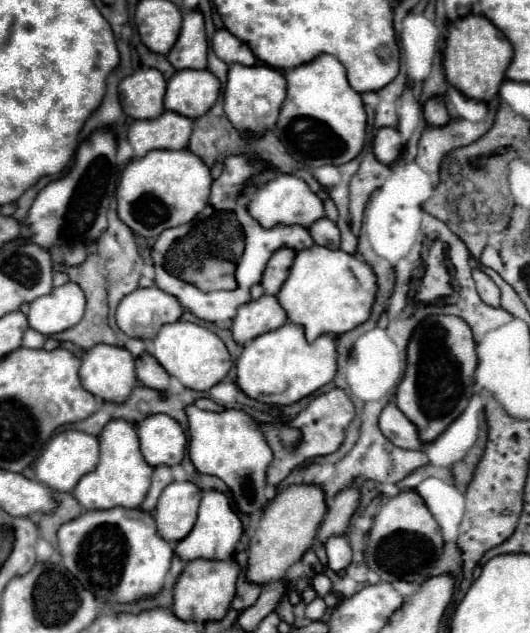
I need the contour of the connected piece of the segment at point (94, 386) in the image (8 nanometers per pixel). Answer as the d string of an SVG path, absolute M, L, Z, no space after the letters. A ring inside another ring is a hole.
M95 345L89 349L83 357L83 365L79 369L79 377L83 387L99 397L101 401L109 403L125 403L131 395L131 391L137 385L137 375L135 375L135 359L127 349L121 347L111 347L111 345Z

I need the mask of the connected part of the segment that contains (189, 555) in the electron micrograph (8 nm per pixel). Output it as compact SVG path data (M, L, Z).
M203 491L203 499L199 505L195 527L187 537L183 537L179 543L175 543L173 553L181 561L193 561L193 559L215 559L215 561L227 561L235 553L235 545L241 537L241 521L237 513L231 509L229 499L219 491Z

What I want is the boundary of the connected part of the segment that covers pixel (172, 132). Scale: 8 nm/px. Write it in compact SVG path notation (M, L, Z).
M165 111L159 115L159 119L151 121L135 121L129 127L129 143L135 149L135 157L147 155L147 151L153 149L185 149L191 137L191 125L193 121L173 113Z

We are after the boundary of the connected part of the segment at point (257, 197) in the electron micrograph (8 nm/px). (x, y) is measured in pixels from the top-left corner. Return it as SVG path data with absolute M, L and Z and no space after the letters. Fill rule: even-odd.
M279 175L273 181L265 183L261 189L257 189L257 193L249 199L247 211L253 219L259 221L261 227L277 227L279 223L283 225L301 225L301 227L309 227L311 223L319 221L321 217L325 217L323 211L323 203L321 199L309 191L307 183L295 175Z

